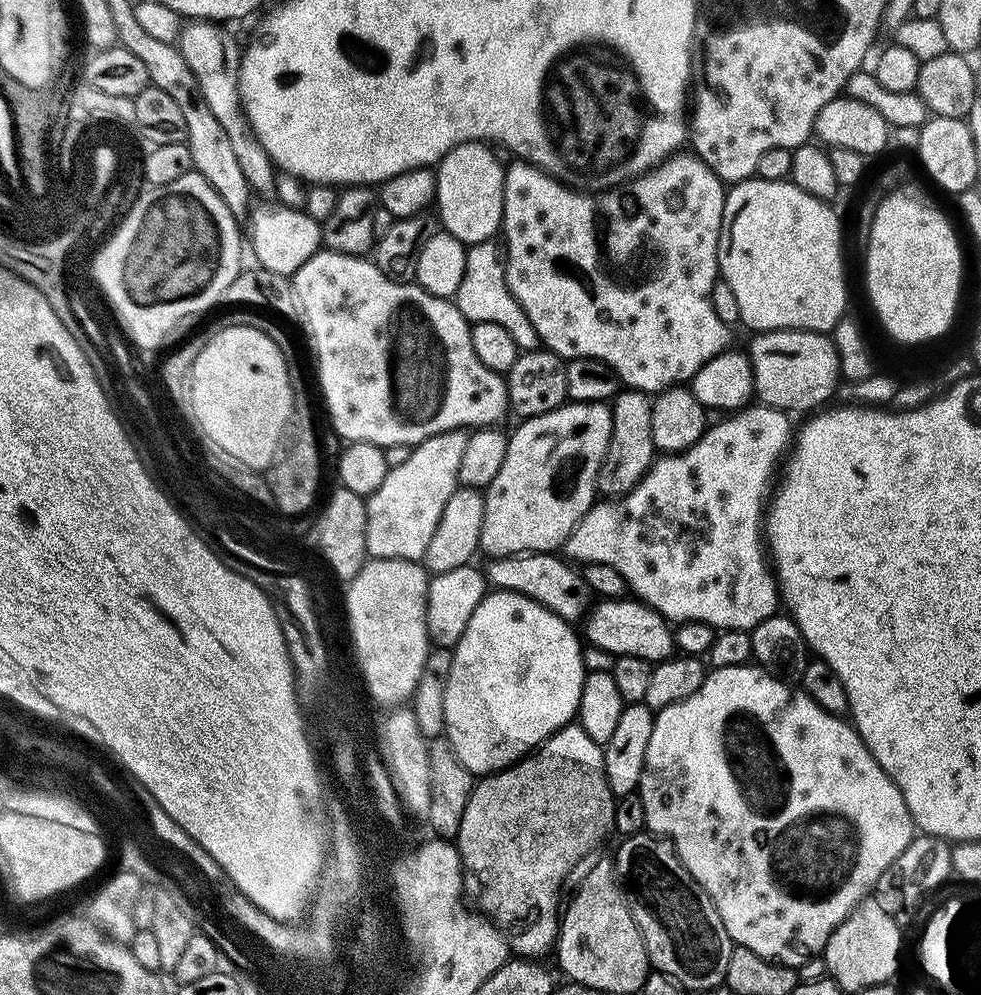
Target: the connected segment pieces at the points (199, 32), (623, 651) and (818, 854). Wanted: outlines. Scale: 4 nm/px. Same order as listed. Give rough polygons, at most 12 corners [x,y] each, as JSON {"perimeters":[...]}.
{"perimeters":[[[189,21],[178,47],[229,135],[253,193],[276,167],[240,98],[241,45],[215,21]],[[604,598],[582,636],[653,666],[677,651],[669,621],[635,598]],[[755,663],[638,794],[733,945],[800,970],[911,844],[847,719]]]}

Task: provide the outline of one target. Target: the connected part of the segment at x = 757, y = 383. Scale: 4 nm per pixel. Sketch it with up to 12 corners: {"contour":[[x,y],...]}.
{"contour":[[823,332],[755,333],[755,397],[771,408],[823,407],[841,381]]}

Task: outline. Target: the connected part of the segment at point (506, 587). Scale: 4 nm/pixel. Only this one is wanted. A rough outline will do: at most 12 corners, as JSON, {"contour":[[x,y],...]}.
{"contour":[[563,555],[489,559],[488,583],[566,621],[589,611],[583,575]]}

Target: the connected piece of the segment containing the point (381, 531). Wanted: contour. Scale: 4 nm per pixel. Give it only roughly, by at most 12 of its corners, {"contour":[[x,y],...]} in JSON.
{"contour":[[469,433],[415,445],[366,497],[378,560],[423,561]]}

